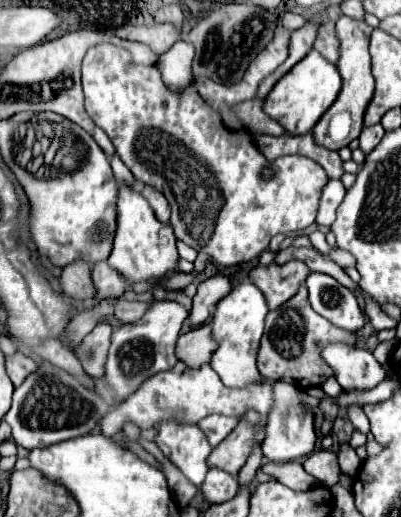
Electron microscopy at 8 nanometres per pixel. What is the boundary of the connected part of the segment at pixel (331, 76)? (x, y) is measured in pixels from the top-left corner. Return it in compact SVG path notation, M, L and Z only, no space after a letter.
M311 50L273 86L273 90L265 98L263 112L273 120L277 120L287 134L299 136L313 130L313 126L319 122L325 110L335 102L339 90L341 90L341 76L337 66L327 62L317 50Z

